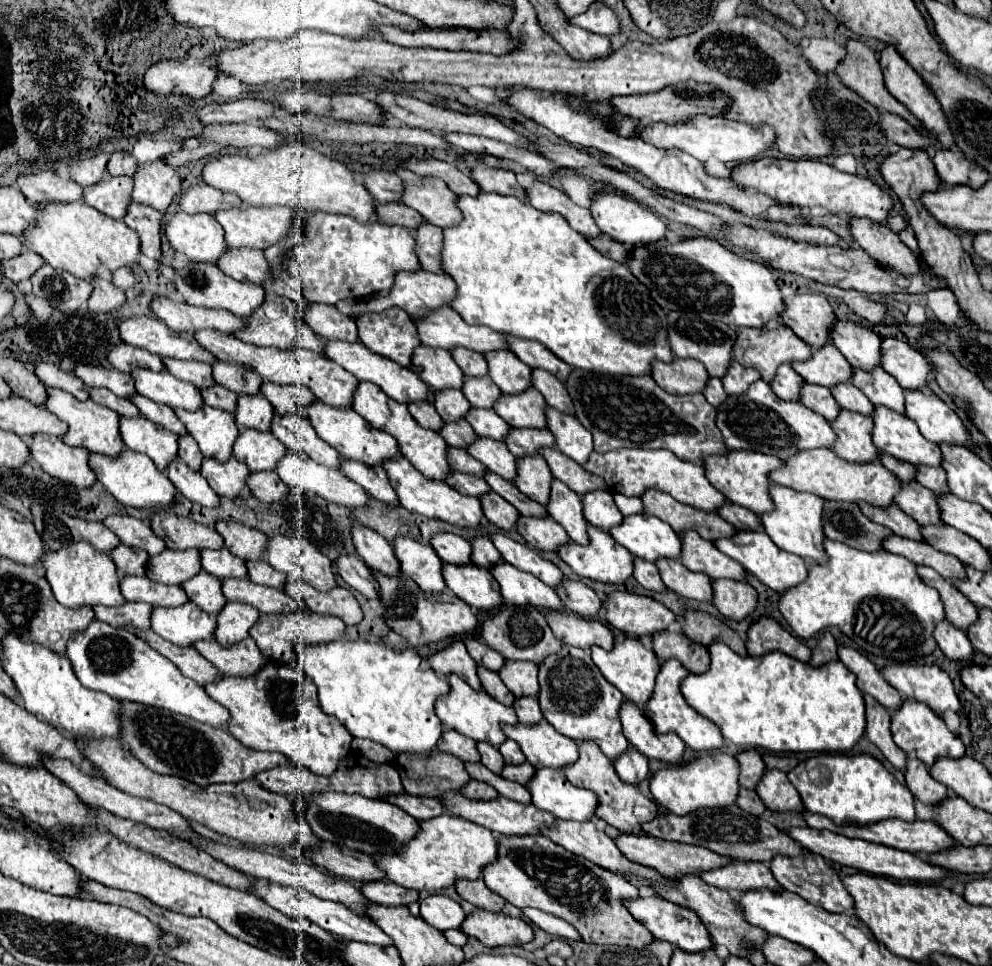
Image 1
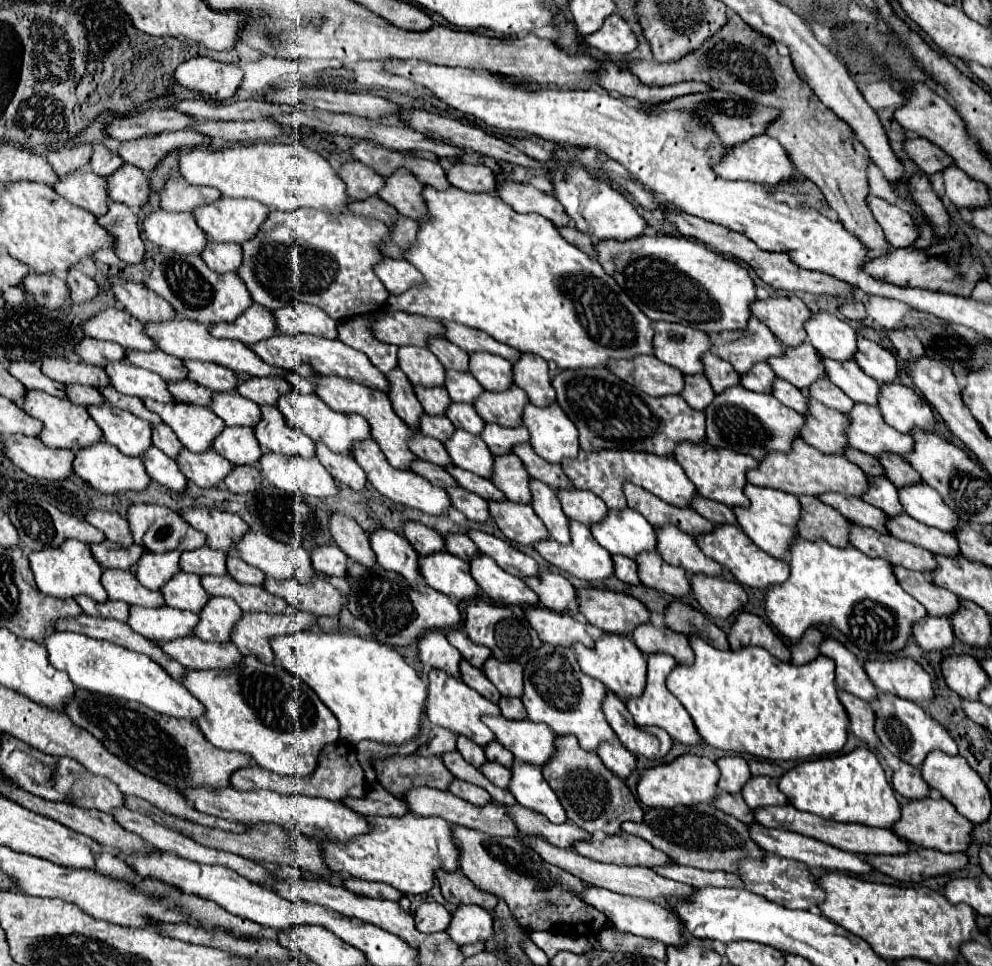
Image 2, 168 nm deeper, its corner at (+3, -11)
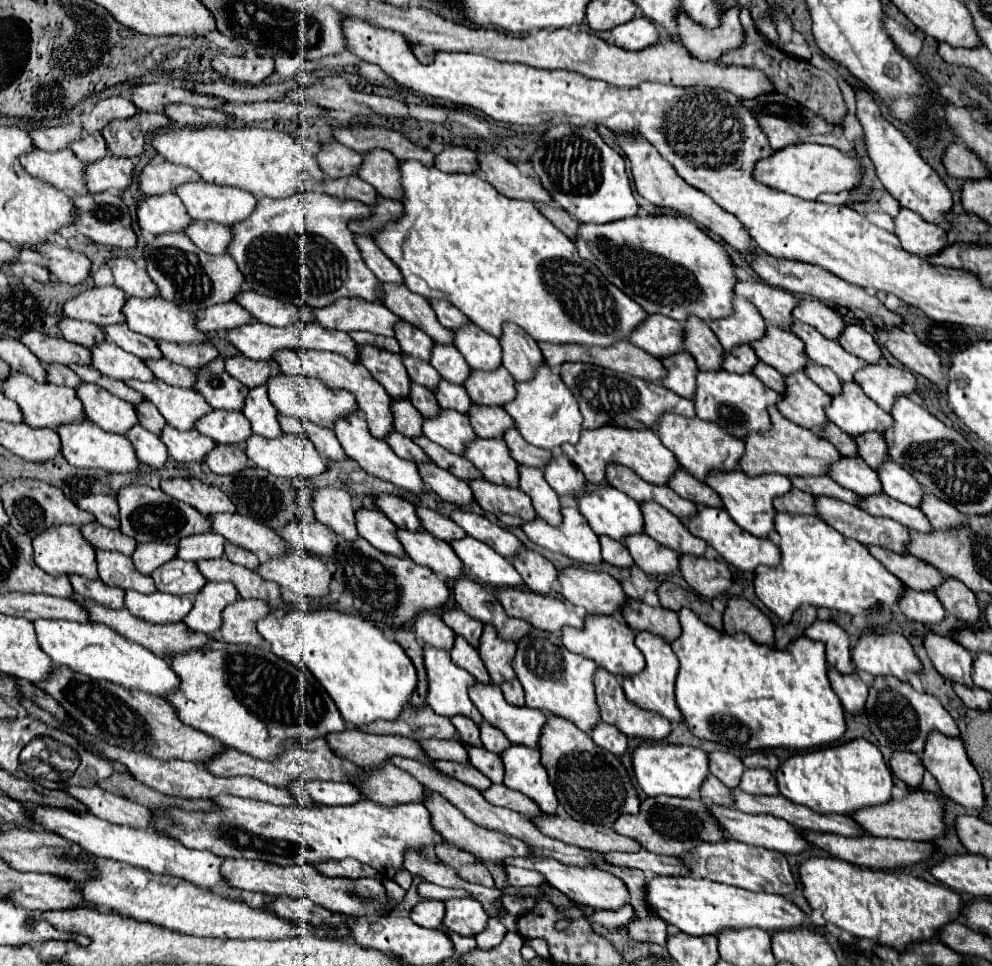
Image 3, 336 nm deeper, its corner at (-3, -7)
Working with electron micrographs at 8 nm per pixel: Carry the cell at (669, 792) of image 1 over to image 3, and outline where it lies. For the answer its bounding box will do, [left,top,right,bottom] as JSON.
[633,743,709,797]

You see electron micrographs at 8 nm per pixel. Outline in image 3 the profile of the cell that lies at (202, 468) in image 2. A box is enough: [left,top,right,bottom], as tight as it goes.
[161,427,217,463]

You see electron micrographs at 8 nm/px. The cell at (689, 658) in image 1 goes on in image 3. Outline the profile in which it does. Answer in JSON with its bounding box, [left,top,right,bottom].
[623,599,681,643]

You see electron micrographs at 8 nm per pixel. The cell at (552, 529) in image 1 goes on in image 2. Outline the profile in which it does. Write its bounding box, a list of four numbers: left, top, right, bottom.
[487,501,549,545]

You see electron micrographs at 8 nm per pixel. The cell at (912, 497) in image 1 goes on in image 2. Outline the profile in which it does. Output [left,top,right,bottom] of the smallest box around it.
[861,477,903,515]

